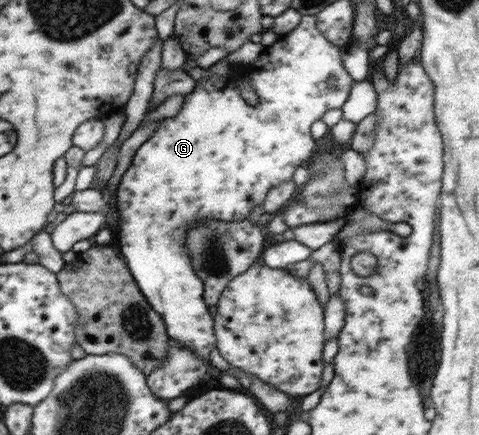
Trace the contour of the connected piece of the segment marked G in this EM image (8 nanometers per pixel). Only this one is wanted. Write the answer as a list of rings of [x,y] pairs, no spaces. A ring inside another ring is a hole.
[[[302,16],[301,23],[293,31],[281,35],[275,43],[264,48],[252,63],[231,65],[229,71],[222,76],[216,76],[215,67],[209,69],[213,71],[213,75],[195,81],[194,91],[191,94],[185,95],[182,108],[175,116],[159,120],[159,127],[155,129],[155,133],[137,149],[129,169],[121,176],[121,181],[119,182],[113,201],[117,212],[119,212],[117,226],[119,227],[119,232],[117,231],[117,236],[119,247],[121,247],[121,257],[127,262],[127,267],[131,270],[135,283],[139,286],[148,305],[163,319],[166,335],[181,348],[191,349],[193,353],[199,353],[198,357],[209,363],[209,371],[205,373],[203,382],[211,381],[211,379],[219,375],[216,368],[217,357],[211,353],[217,346],[217,339],[214,333],[214,317],[209,312],[210,307],[204,299],[204,283],[203,280],[197,277],[197,273],[195,273],[193,265],[191,265],[191,257],[189,257],[189,251],[187,251],[187,245],[185,245],[185,234],[195,224],[195,219],[219,218],[223,221],[243,221],[249,219],[249,212],[255,206],[263,204],[269,190],[278,186],[281,182],[293,179],[293,174],[299,166],[308,165],[316,157],[318,153],[315,148],[315,140],[311,135],[311,124],[321,119],[323,114],[329,111],[329,109],[342,108],[349,98],[349,93],[354,83],[351,75],[349,75],[349,72],[343,66],[341,48],[329,42],[317,29],[317,16]],[[245,79],[248,80],[259,96],[260,101],[257,106],[252,107],[248,105],[241,97],[239,86]]]

